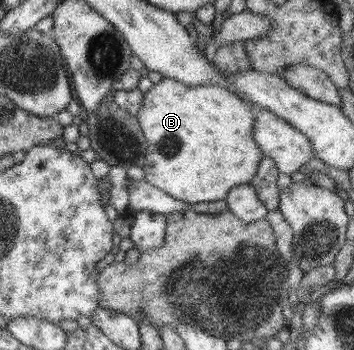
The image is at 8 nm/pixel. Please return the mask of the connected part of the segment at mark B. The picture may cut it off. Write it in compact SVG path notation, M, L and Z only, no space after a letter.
M164 78L143 94L143 106L136 116L147 142L144 180L187 204L225 200L233 186L248 184L263 158L253 137L254 116L253 106L228 89L218 85L187 86Z

